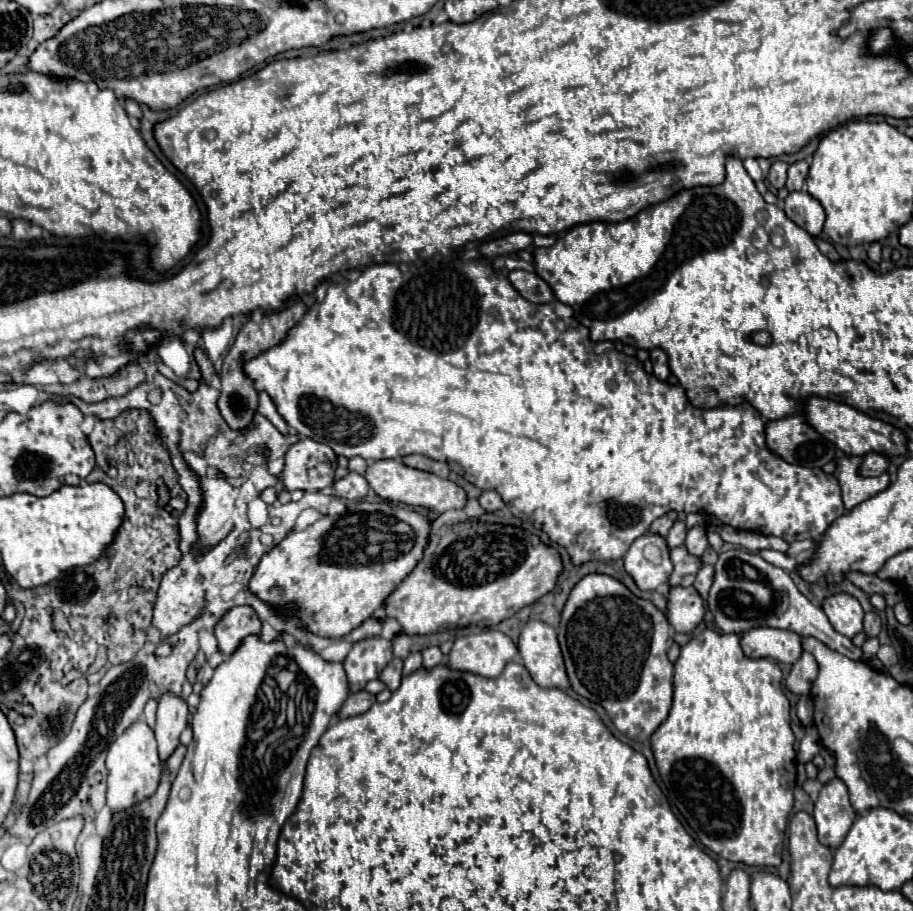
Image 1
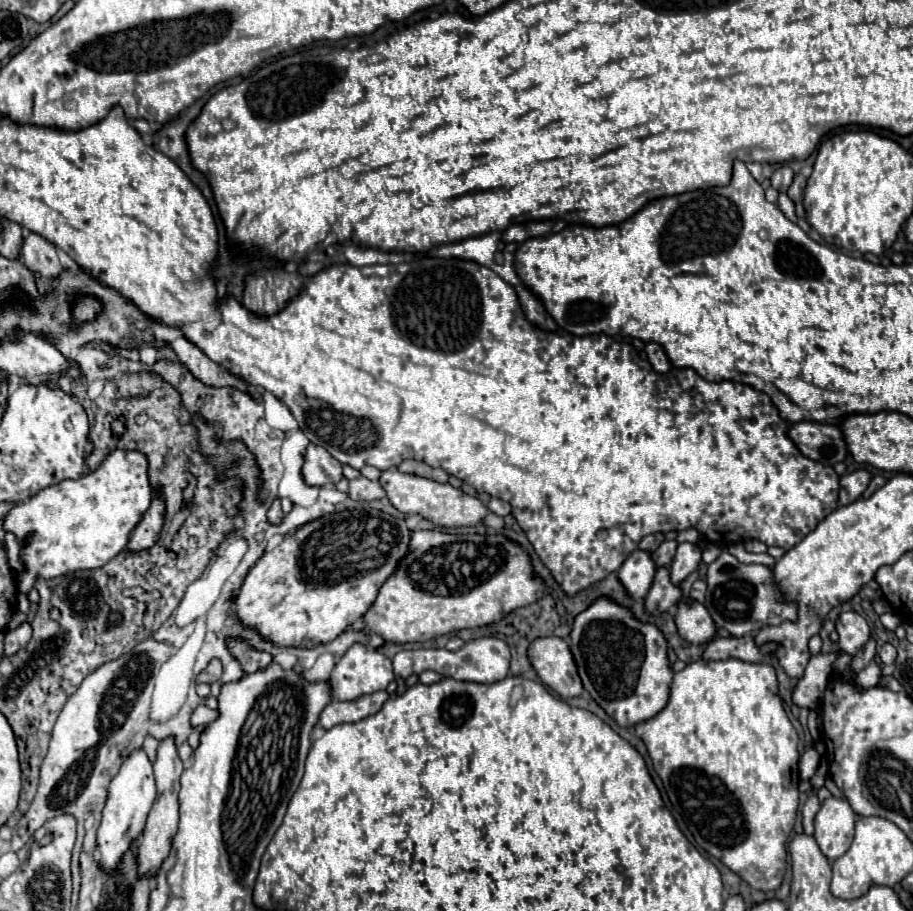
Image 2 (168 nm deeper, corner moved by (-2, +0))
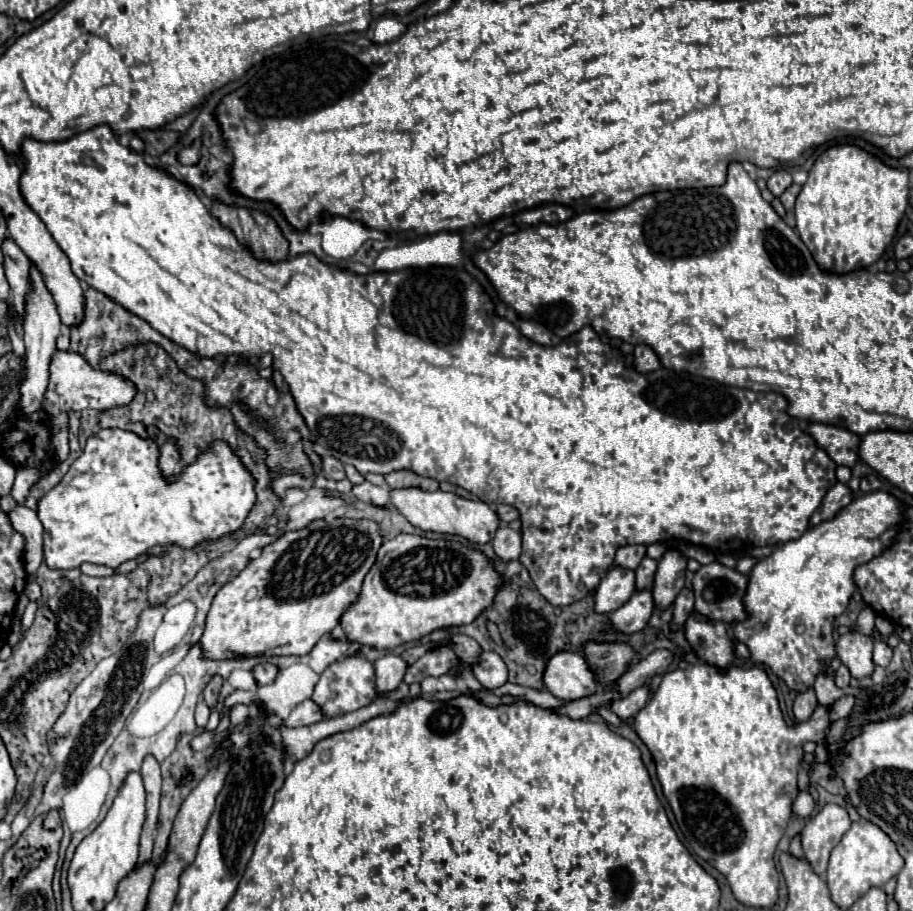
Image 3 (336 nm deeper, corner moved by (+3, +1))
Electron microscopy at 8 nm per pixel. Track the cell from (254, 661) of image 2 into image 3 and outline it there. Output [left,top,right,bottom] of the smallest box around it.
[252,662,278,684]

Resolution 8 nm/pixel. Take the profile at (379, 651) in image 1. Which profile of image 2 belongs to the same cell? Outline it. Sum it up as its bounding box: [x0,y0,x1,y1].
[329,643,395,701]

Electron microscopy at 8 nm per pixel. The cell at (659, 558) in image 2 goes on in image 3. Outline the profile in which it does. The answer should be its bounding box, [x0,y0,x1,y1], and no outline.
[636,558,656,590]

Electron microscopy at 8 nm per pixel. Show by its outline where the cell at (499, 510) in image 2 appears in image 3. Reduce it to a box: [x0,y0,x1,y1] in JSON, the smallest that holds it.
[498,504,520,524]

